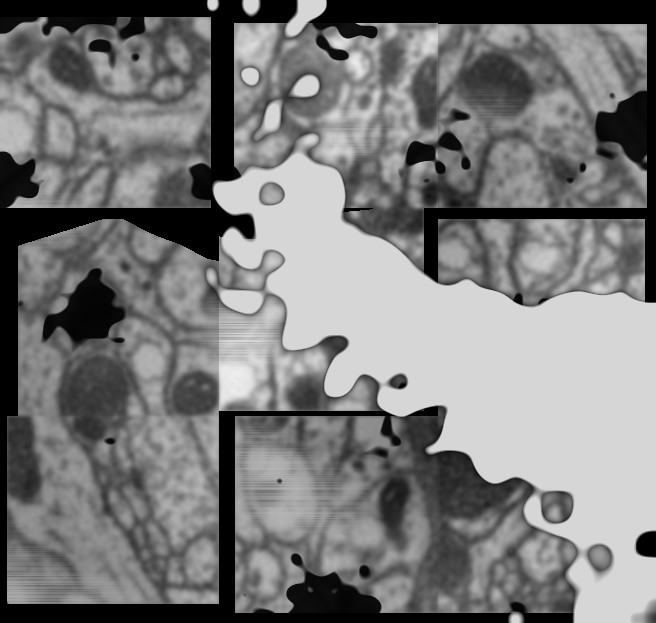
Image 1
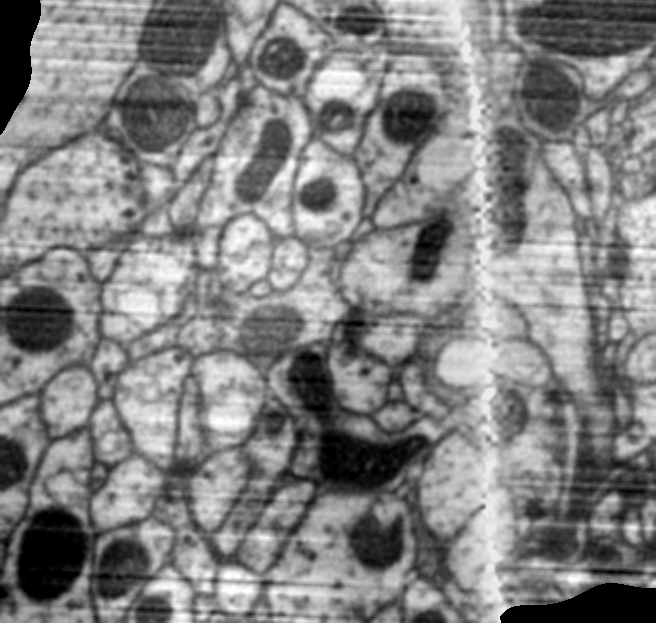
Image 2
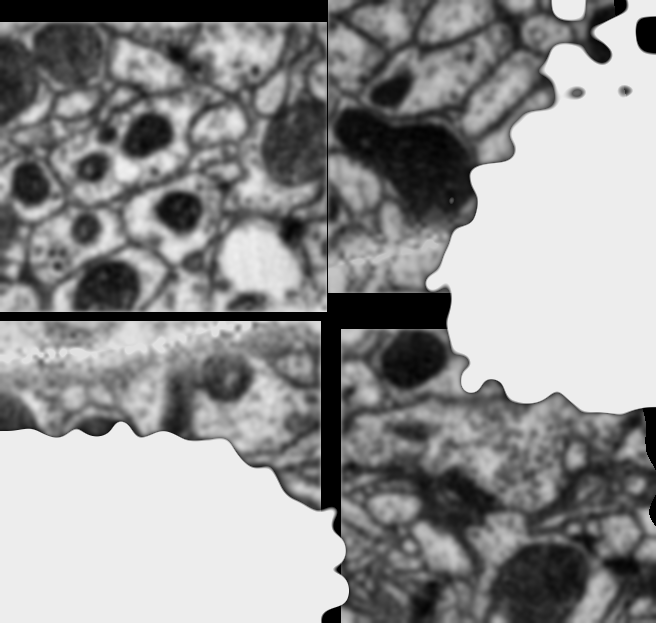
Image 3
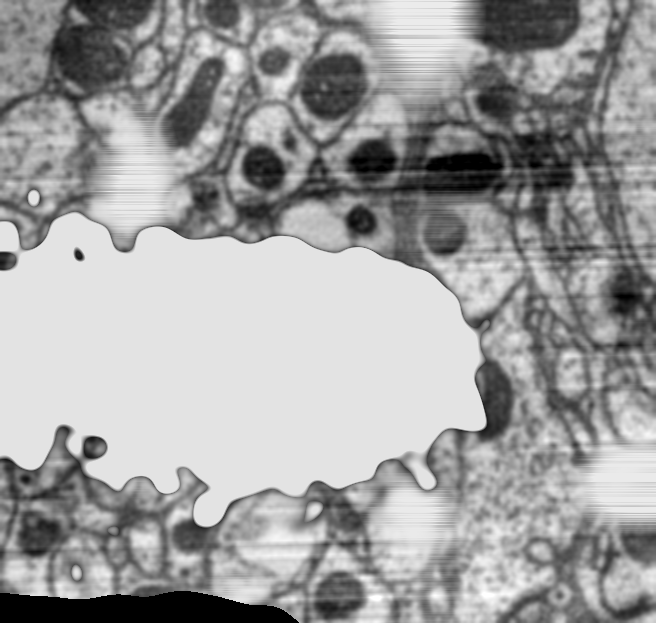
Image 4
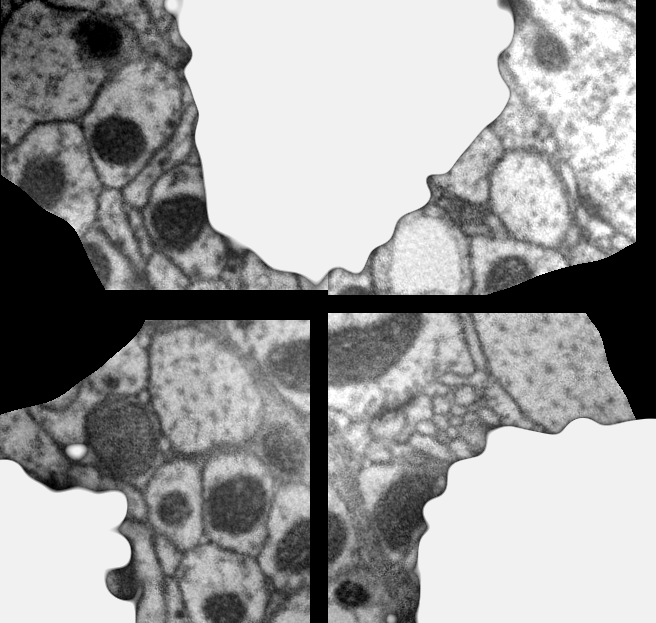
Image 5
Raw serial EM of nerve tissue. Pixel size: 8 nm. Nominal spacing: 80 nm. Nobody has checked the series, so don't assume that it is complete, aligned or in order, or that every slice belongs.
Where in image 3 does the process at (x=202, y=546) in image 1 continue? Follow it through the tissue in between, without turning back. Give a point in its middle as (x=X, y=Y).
(x=391, y=509)

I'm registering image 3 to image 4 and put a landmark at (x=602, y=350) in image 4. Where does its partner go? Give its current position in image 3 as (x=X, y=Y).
(x=380, y=538)

